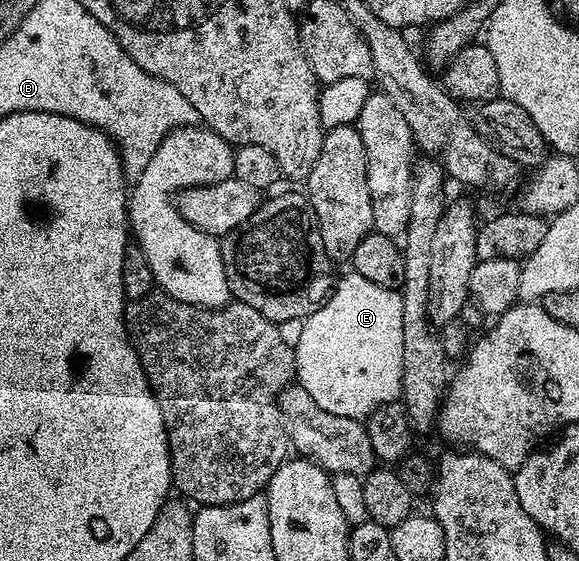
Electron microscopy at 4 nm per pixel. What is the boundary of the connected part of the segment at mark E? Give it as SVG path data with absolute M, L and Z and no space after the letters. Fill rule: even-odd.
M347 271L347 274L340 276L336 280L331 294L324 301L323 306L317 311L310 313L308 317L303 318L298 326L299 338L293 341L295 351L295 377L297 384L305 391L309 391L309 395L313 395L313 403L317 403L317 407L321 407L321 411L329 411L329 415L345 415L346 417L358 417L366 419L371 416L375 410L381 408L382 405L388 405L391 401L400 400L403 392L403 365L402 365L402 311L403 311L403 294L402 292L386 289L385 287L377 287L377 283L369 283L369 279L365 279L359 273Z

